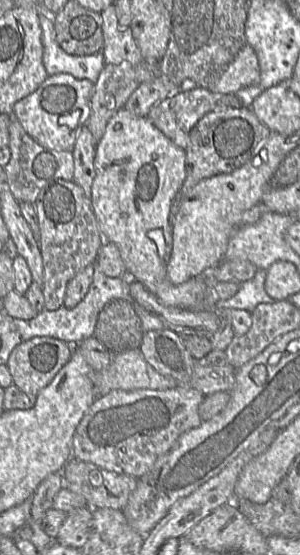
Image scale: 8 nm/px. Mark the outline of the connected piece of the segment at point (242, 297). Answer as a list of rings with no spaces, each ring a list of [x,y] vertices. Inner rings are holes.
[[[258,269],[253,278],[240,284],[237,293],[233,297],[218,300],[213,309],[210,310],[220,312],[226,309],[241,309],[251,313],[259,304],[274,303],[275,301],[265,290],[266,275],[266,270]]]

